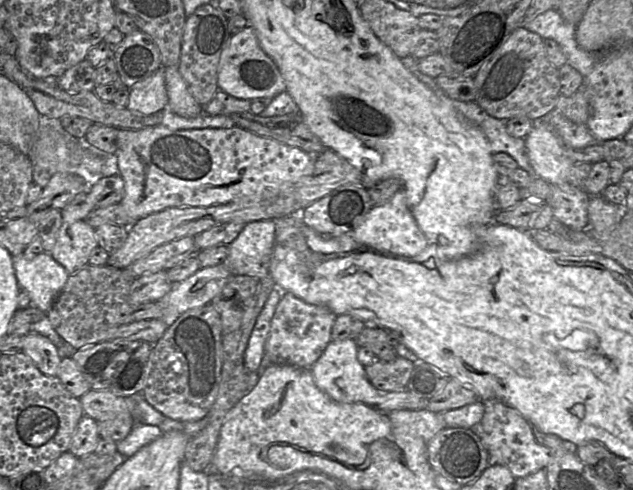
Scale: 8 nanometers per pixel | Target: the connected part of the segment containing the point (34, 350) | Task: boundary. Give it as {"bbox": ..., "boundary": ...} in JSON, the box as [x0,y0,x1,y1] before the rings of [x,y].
{"bbox":[21,331,62,377],"boundary":[[[29,331],[22,337],[21,351],[32,359],[43,374],[56,377],[62,359],[58,354],[58,348],[36,331]]]}

